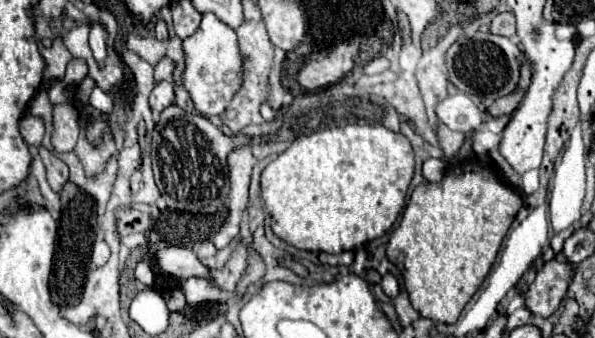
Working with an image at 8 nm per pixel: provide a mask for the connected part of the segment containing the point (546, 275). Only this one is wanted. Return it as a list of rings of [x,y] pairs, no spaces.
[[[553,258],[545,262],[523,294],[525,308],[533,316],[551,316],[559,308],[565,296],[565,288],[569,288],[569,276],[573,276],[573,266],[565,264],[563,260]]]

